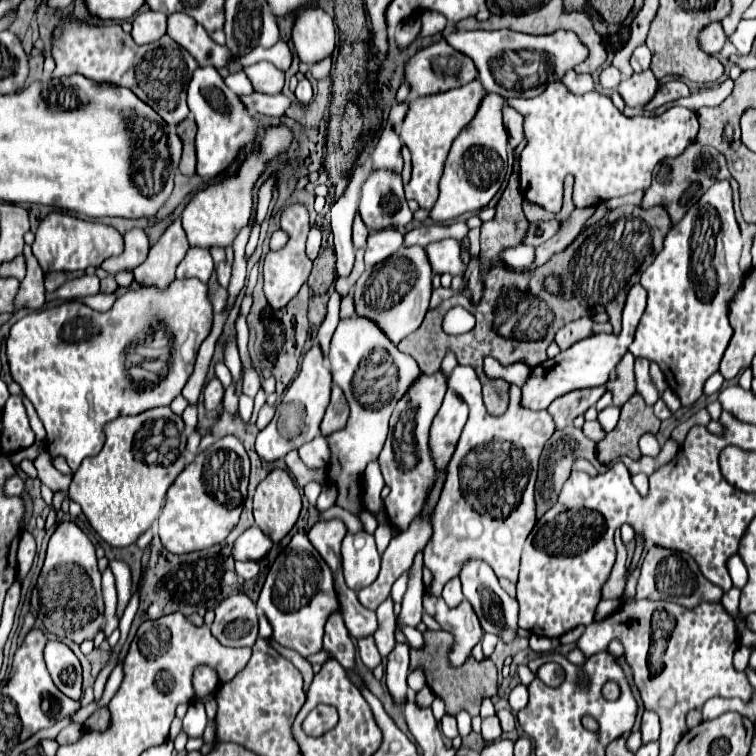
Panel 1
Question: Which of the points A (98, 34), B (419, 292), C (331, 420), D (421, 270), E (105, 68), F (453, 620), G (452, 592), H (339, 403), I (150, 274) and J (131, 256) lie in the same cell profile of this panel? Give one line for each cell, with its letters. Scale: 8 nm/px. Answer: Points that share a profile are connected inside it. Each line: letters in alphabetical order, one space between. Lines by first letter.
A E
B D
C H
F
G
I
J

